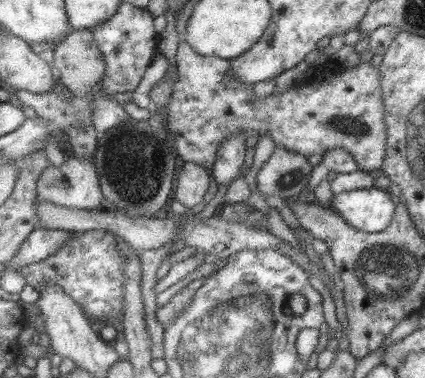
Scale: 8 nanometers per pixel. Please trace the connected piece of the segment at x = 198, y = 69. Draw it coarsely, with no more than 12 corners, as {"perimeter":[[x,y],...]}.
{"perimeter":[[186,39],[165,110],[183,162],[233,132],[381,170],[378,68],[315,65],[263,99]]}

